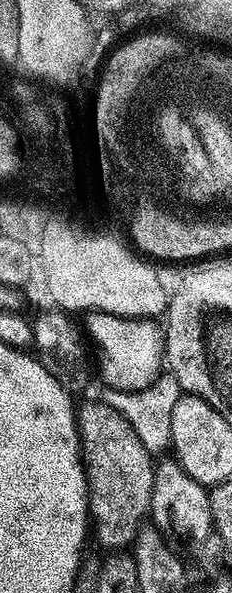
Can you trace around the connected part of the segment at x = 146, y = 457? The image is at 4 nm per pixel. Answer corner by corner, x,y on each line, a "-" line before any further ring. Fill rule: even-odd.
102,401
89,402
82,408
80,405
77,413
95,538
104,551
119,552
132,545
144,525
143,518
150,513
155,462
126,418

